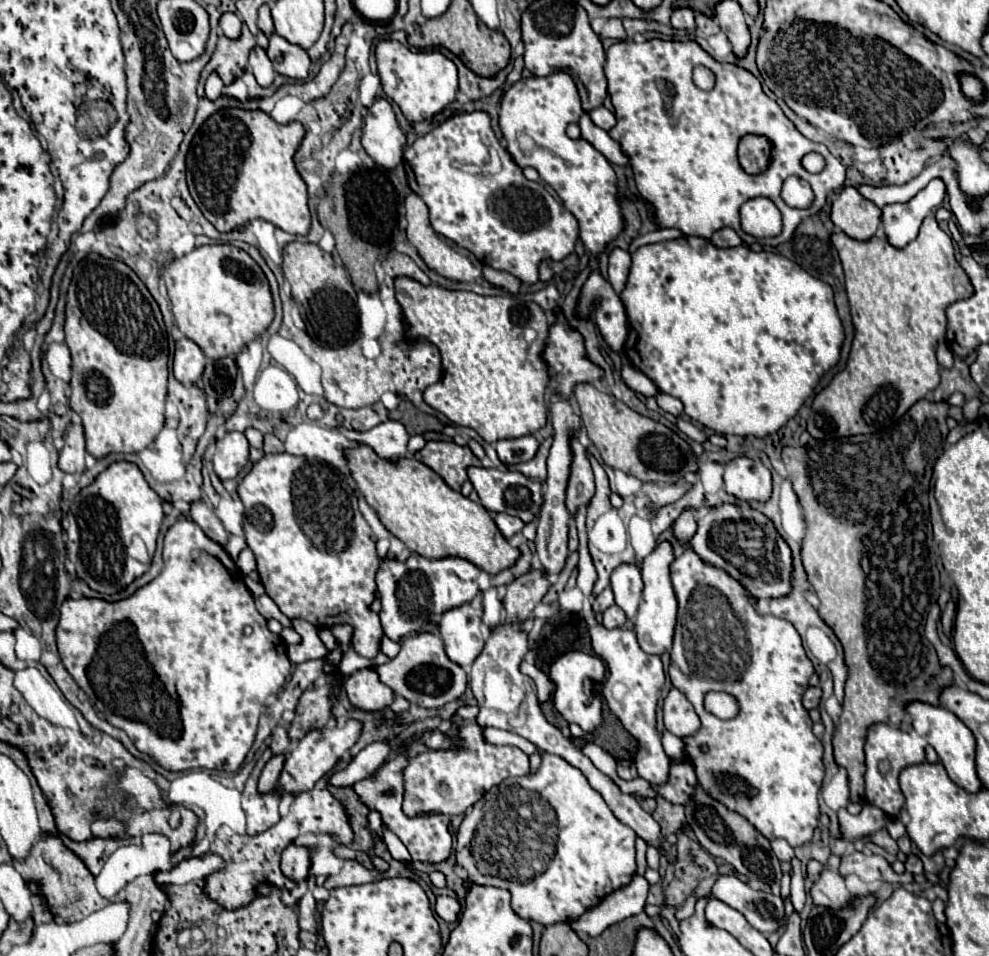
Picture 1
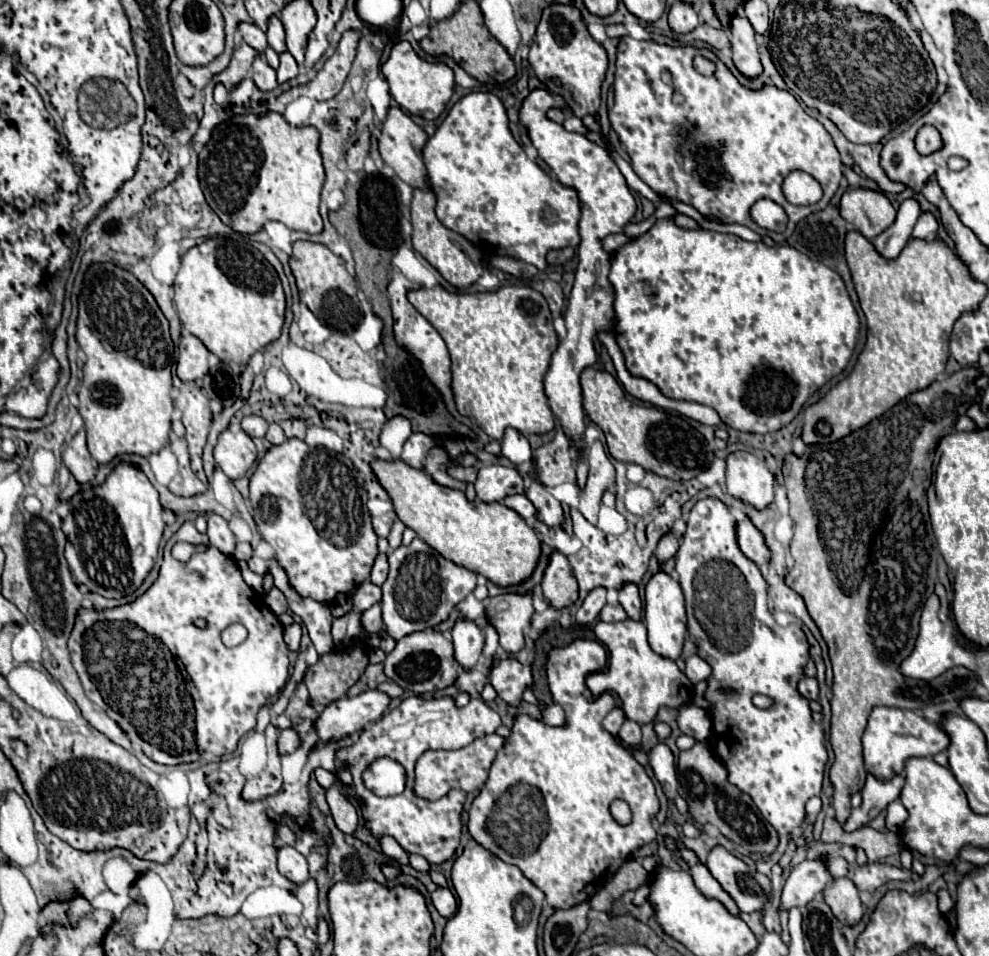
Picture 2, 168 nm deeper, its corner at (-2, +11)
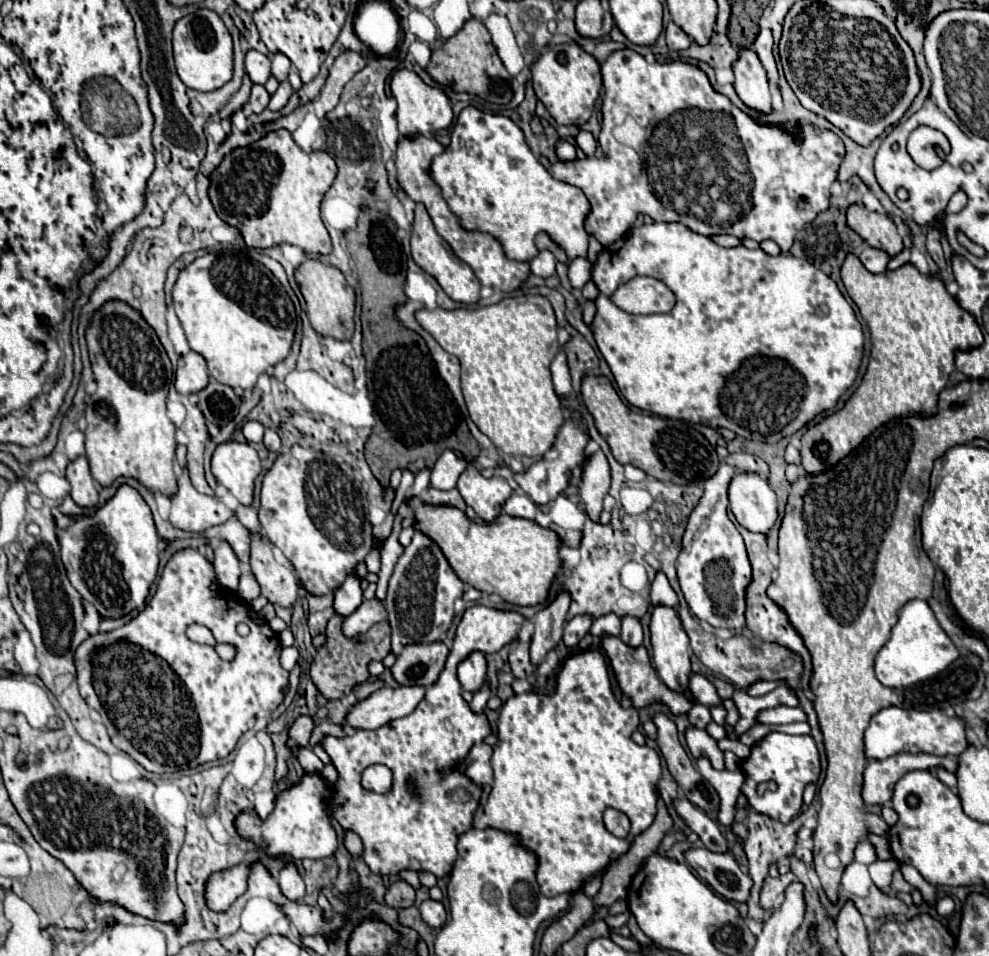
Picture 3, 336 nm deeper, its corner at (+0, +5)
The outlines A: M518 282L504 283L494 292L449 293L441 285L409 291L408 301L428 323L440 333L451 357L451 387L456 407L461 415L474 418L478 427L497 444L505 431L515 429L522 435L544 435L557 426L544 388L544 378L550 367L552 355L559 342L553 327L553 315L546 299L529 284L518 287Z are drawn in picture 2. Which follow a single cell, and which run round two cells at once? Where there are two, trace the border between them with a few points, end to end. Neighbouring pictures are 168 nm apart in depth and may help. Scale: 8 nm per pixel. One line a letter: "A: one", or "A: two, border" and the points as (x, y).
A: one

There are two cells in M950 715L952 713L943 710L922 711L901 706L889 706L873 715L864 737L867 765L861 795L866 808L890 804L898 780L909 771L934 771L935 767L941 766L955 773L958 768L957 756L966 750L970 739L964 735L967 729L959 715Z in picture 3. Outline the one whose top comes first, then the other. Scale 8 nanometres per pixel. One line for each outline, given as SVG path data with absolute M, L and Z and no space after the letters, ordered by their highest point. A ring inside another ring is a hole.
M889 706L881 709L870 719L864 737L864 754L867 760L885 760L899 753L917 755L937 755L957 757L966 750L970 739L966 739L967 729L963 720L956 714L943 710L922 711L912 707Z
M899 753L885 760L867 760L864 768L862 800L866 808L874 805L886 806L893 797L894 787L898 780L912 770L931 770L935 767L944 767L947 771L955 773L958 768L957 757L938 757L920 753Z

